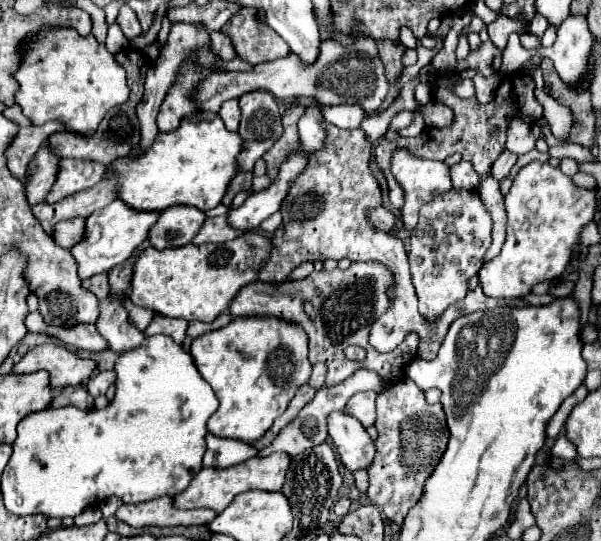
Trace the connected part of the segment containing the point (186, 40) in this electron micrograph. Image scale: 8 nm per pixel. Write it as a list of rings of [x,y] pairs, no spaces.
[[[176,23],[172,25],[170,29],[170,35],[168,35],[168,43],[166,47],[160,51],[158,59],[154,61],[154,69],[148,71],[146,75],[146,83],[144,83],[144,99],[138,103],[136,111],[138,111],[138,119],[140,119],[140,145],[134,149],[134,151],[140,151],[146,149],[158,135],[158,125],[156,125],[156,115],[160,111],[160,105],[170,89],[170,85],[176,81],[178,77],[178,69],[184,61],[194,61],[194,63],[200,63],[200,65],[220,65],[224,67],[226,71],[250,71],[252,65],[246,63],[246,61],[240,61],[238,57],[234,61],[222,61],[218,59],[210,49],[208,49],[208,43],[210,43],[210,33],[204,31],[202,27],[194,27],[194,25],[188,25],[188,23]]]

